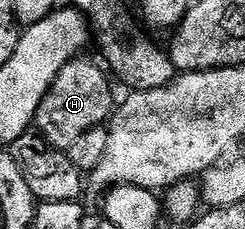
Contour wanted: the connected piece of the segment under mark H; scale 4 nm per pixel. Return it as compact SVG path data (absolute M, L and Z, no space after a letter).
M75 59L62 68L38 108L37 132L46 138L48 144L63 151L69 151L72 143L76 143L84 131L106 125L116 108L107 70L101 64L93 65L90 61L82 60Z

